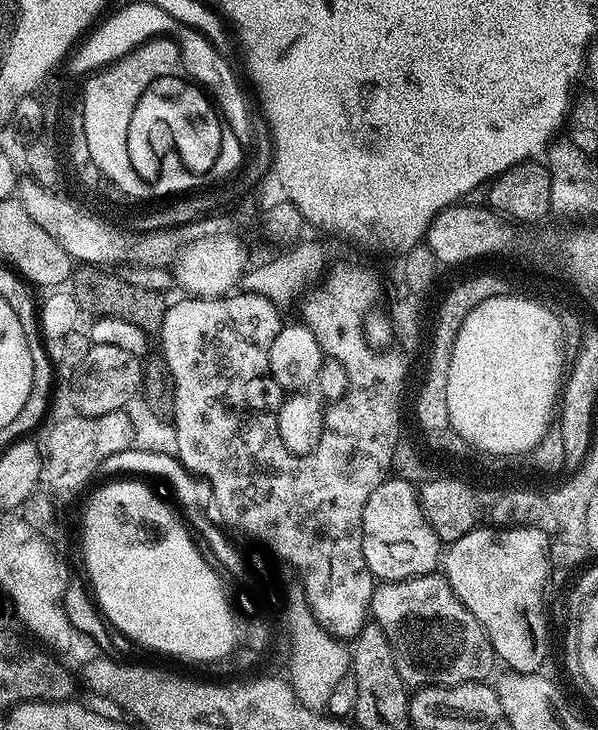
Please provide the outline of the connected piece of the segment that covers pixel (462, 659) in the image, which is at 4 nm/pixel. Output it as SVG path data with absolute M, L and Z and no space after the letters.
M439 571L415 576L409 580L377 583L372 590L370 614L375 623L382 626L390 642L398 674L404 683L413 689L484 682L489 679L488 675L498 668L498 657L484 628L476 621L474 614L466 610L466 606L454 594L450 582Z

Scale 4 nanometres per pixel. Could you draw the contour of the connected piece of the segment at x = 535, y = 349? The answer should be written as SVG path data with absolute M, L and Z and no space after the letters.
M519 295L498 296L486 299L480 305L470 310L465 316L464 325L459 331L460 354L452 360L452 417L458 418L459 428L469 433L472 439L481 444L481 453L487 449L498 452L513 452L516 448L525 448L544 432L544 420L548 420L548 408L552 408L552 393L556 392L555 375L558 374L558 328L559 320L554 318L548 304L539 301L527 303Z

